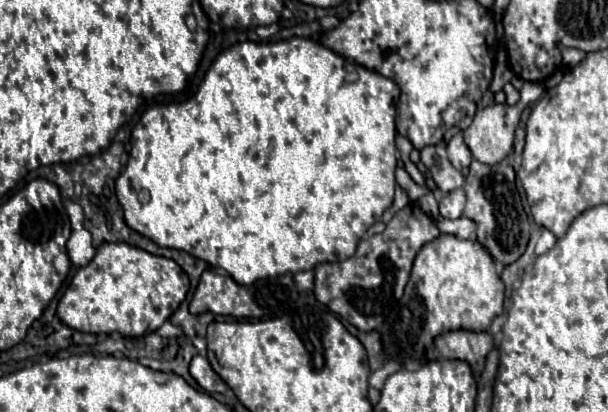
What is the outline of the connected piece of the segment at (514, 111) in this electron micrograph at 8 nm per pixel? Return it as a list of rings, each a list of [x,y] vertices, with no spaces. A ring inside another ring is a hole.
[[[518,102],[514,106],[492,104],[476,112],[470,128],[464,130],[464,140],[478,162],[492,166],[510,154],[522,110],[524,106]]]

